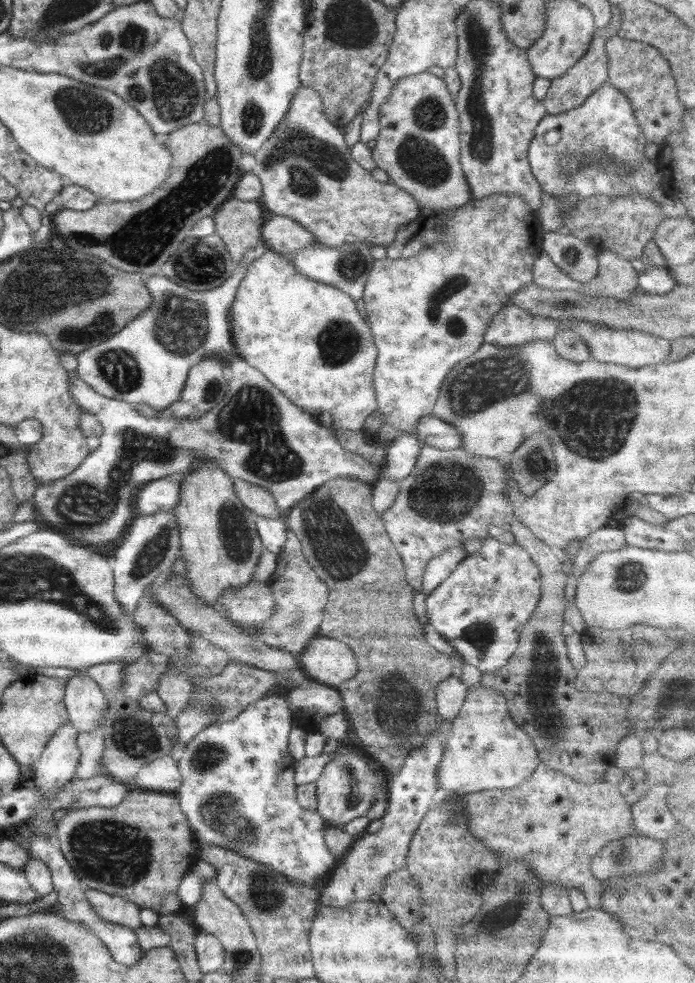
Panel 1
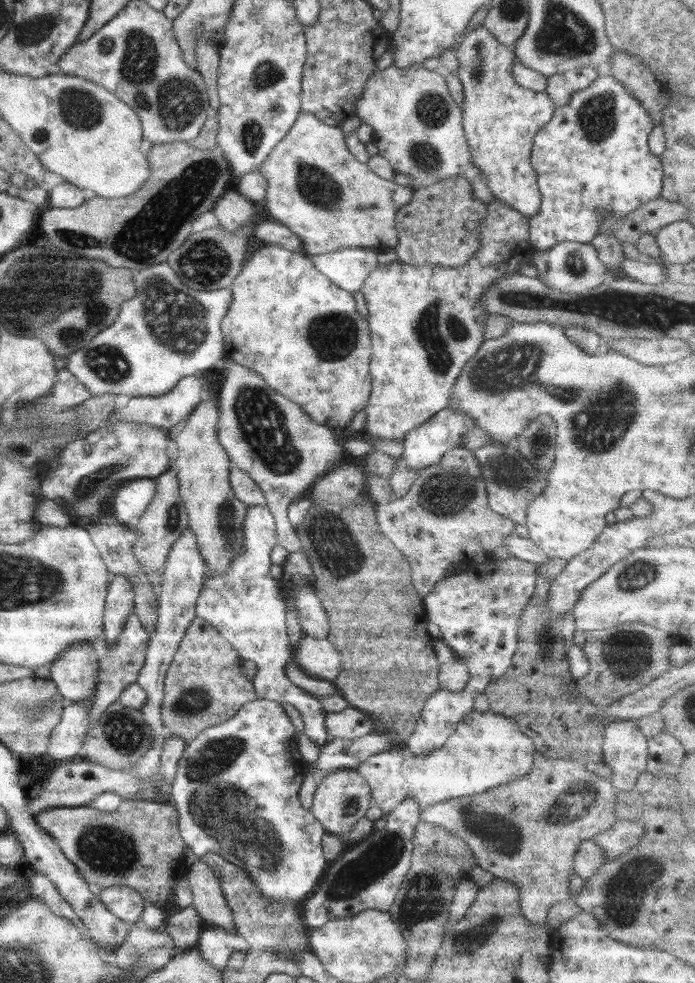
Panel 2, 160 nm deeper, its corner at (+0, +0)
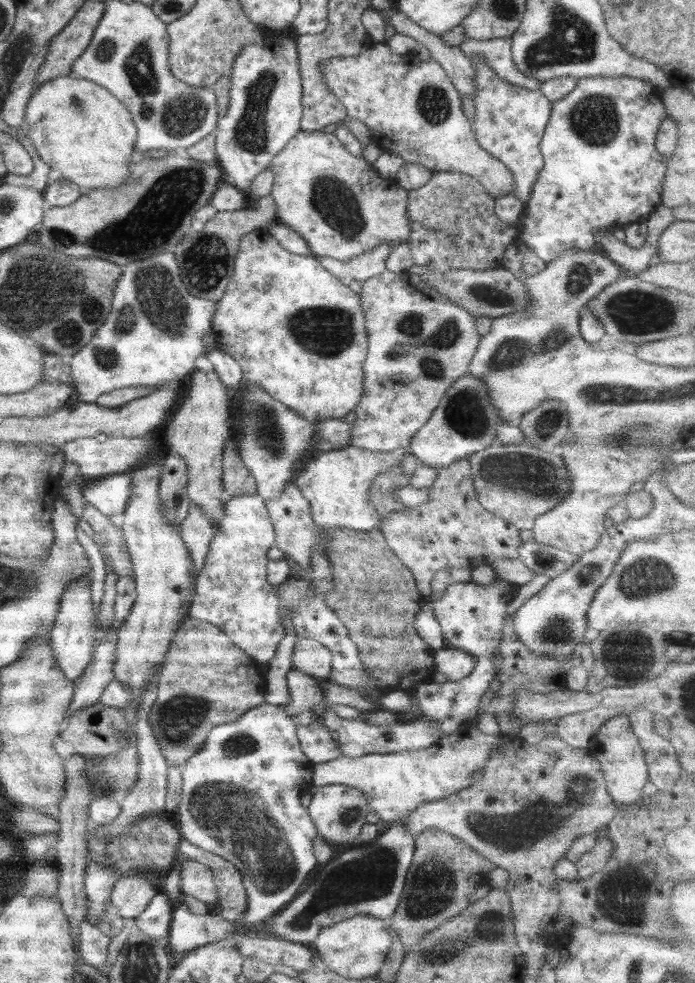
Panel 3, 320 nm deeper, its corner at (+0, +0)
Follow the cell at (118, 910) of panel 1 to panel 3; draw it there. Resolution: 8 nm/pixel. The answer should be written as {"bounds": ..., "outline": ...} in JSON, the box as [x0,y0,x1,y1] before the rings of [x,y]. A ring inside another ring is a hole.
{"bounds":[111,875,156,919],"outline":[[[134,875],[120,878],[112,889],[111,905],[115,906],[122,918],[135,919],[156,893],[155,885],[147,878]]]}

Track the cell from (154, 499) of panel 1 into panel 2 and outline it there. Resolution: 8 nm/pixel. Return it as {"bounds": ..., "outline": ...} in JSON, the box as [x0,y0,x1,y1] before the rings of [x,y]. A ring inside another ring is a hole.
{"bounds":[109,479,155,524],"outline":[[[134,479],[122,483],[109,502],[109,512],[120,524],[132,524],[146,510],[155,491],[153,479]]]}

